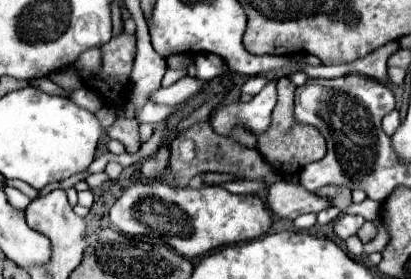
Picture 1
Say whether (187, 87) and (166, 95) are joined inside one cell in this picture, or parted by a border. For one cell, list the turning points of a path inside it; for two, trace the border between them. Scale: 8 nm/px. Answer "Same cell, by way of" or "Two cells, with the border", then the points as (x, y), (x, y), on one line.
Same cell, by way of (176, 93)

